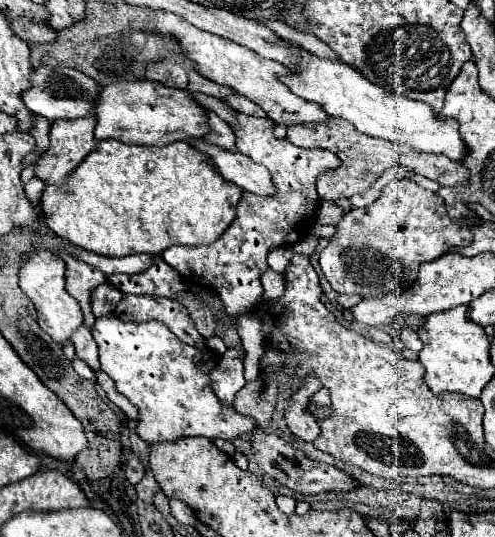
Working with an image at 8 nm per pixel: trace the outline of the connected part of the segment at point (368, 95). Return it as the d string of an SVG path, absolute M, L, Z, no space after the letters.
M302 53L300 71L286 77L286 85L290 85L290 89L298 97L320 103L328 115L350 121L358 129L358 133L404 143L424 153L442 153L452 161L462 161L466 157L466 143L458 133L456 119L442 119L434 115L432 107L426 103L386 93L386 89L370 83L364 75L360 75L346 63L320 59L312 53Z

